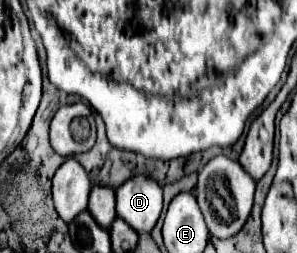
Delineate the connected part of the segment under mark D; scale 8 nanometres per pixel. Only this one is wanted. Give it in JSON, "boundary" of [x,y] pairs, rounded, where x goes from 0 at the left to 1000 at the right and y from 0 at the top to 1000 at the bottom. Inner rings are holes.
{"boundary":[[[458,692],[391,747],[391,842],[458,921],[505,921],[545,834],[545,739]]]}

